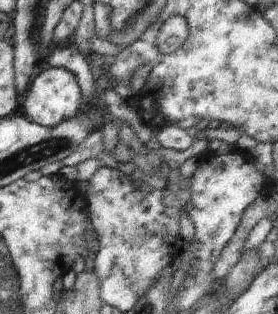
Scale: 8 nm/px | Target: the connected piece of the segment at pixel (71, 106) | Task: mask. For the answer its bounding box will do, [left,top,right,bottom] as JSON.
[19,67,85,126]

